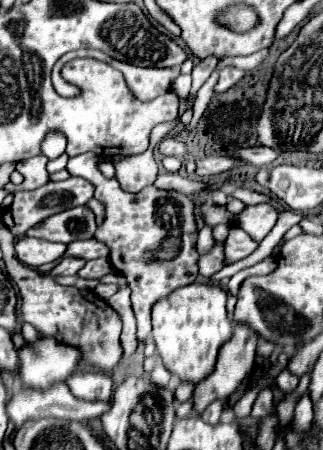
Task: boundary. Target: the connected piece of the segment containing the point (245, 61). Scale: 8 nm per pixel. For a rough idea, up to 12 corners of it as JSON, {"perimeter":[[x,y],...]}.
{"perimeter":[[270,50],[256,52],[252,56],[220,60],[216,70],[234,66],[240,70],[256,68]]}

